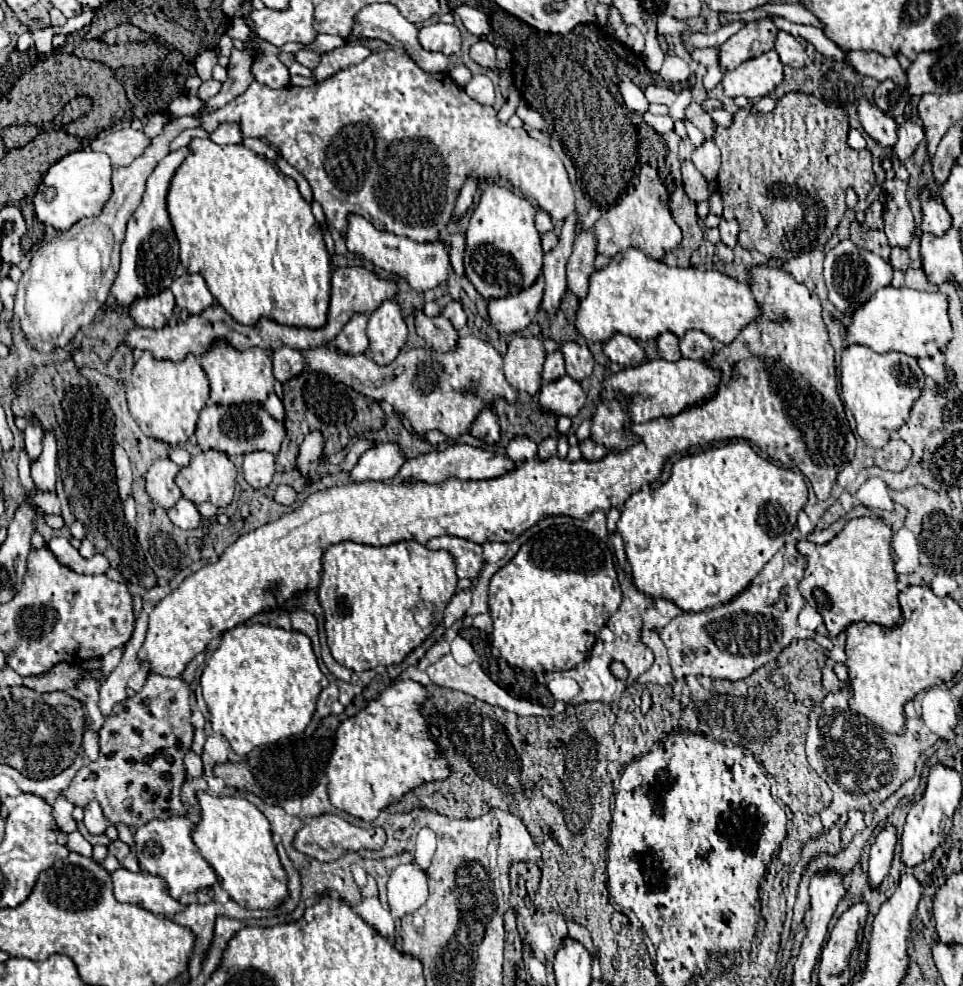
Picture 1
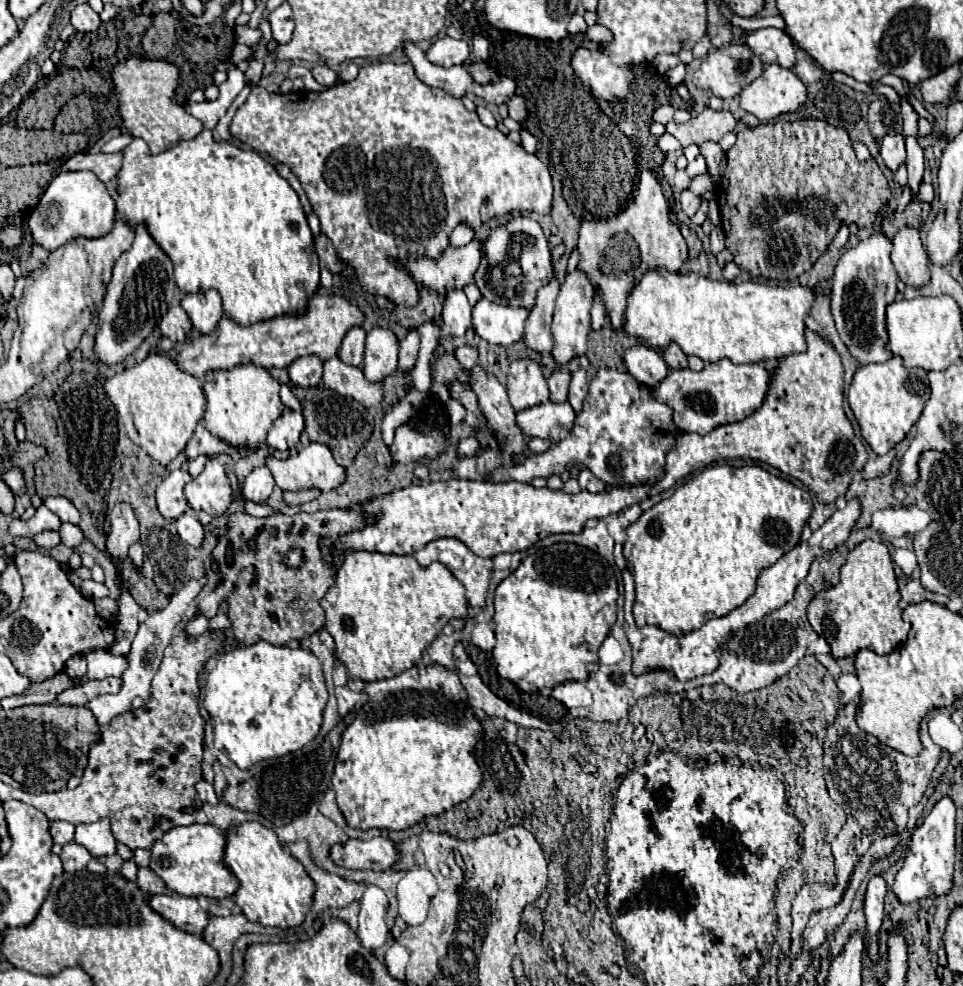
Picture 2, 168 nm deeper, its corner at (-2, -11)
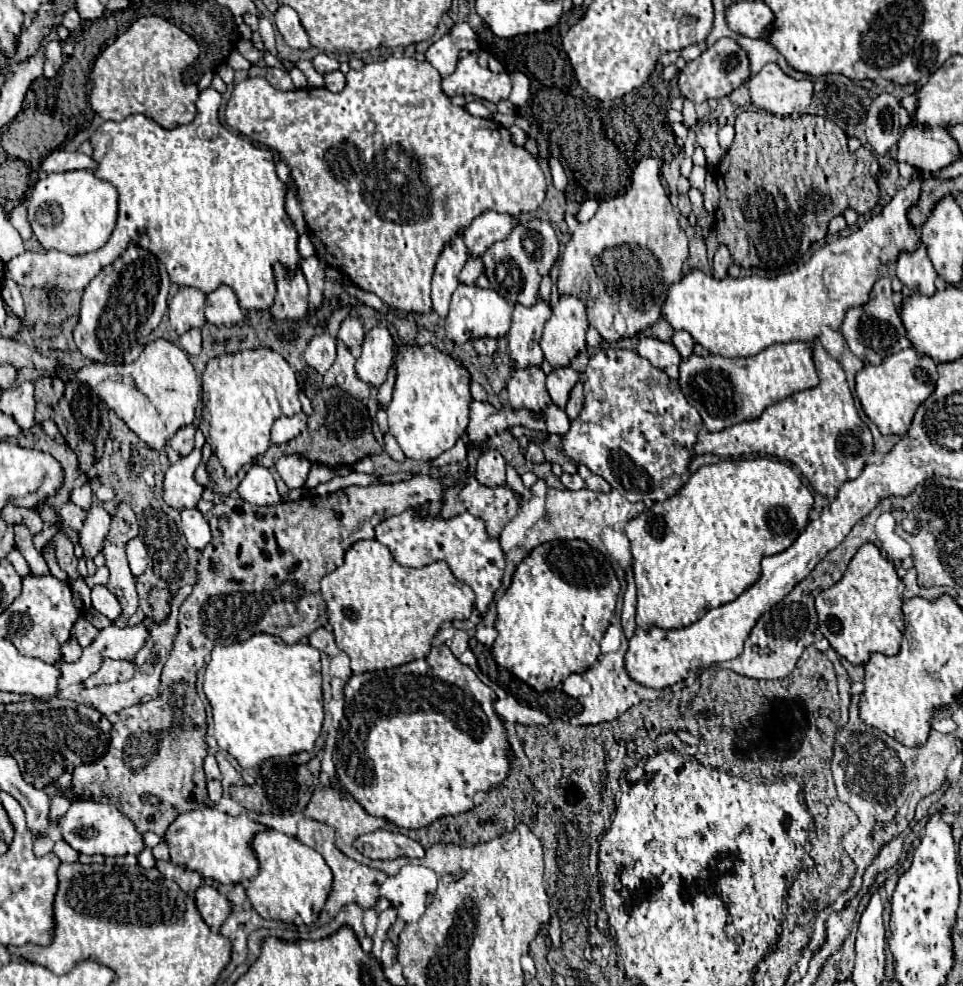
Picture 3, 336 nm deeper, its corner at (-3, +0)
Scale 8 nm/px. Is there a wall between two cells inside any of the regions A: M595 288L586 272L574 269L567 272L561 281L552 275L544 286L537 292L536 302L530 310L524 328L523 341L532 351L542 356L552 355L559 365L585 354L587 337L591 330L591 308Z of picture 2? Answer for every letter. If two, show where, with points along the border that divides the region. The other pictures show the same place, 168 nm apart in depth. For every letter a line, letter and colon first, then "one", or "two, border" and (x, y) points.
A: two, border (561, 281), (552, 313), (551, 336), (553, 345), (551, 353)

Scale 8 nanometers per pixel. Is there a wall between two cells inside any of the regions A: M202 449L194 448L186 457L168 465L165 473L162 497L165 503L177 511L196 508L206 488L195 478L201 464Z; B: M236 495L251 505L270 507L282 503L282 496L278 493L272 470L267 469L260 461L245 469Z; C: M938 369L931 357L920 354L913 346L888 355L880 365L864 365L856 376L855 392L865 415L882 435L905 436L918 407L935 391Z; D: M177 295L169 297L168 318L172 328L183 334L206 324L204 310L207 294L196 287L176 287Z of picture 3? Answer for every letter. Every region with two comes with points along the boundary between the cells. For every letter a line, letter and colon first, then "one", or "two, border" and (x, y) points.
A: one
B: one
C: one
D: one

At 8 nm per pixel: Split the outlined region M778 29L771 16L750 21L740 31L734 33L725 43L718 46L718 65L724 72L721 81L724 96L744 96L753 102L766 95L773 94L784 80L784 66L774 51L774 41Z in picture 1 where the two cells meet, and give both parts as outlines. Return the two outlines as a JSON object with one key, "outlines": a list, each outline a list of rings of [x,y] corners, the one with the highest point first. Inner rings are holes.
{"outlines":[[[[771,16],[750,21],[718,46],[718,65],[723,72],[737,69],[744,61],[758,57],[774,47],[778,29]]],[[[774,48],[742,65],[724,72],[721,81],[724,96],[744,96],[753,102],[773,94],[784,80],[784,66]]]]}

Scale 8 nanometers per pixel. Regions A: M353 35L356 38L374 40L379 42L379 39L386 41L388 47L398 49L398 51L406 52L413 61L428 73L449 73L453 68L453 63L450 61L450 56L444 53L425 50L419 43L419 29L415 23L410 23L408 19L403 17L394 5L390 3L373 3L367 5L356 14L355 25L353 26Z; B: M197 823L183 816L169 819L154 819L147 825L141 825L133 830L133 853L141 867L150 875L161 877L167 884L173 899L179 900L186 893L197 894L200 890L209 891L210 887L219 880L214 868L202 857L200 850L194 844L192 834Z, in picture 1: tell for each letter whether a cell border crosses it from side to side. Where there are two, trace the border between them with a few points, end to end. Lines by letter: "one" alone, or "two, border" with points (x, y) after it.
A: one
B: one

